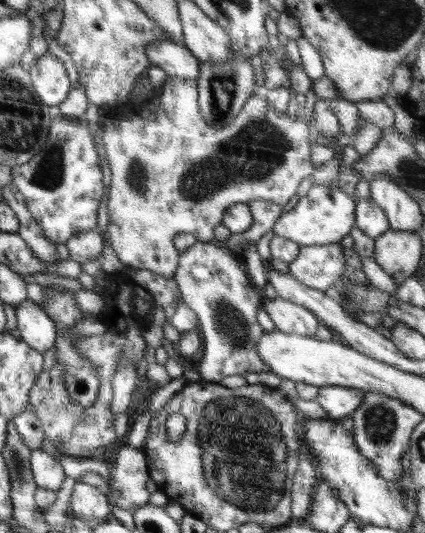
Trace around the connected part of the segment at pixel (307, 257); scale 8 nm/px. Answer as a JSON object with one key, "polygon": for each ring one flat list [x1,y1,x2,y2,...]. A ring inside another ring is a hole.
{"polygon":[[340,243,314,244,301,246,298,256,289,264,289,273,302,284,310,288,326,291,329,286,336,285,345,271,345,253]]}

